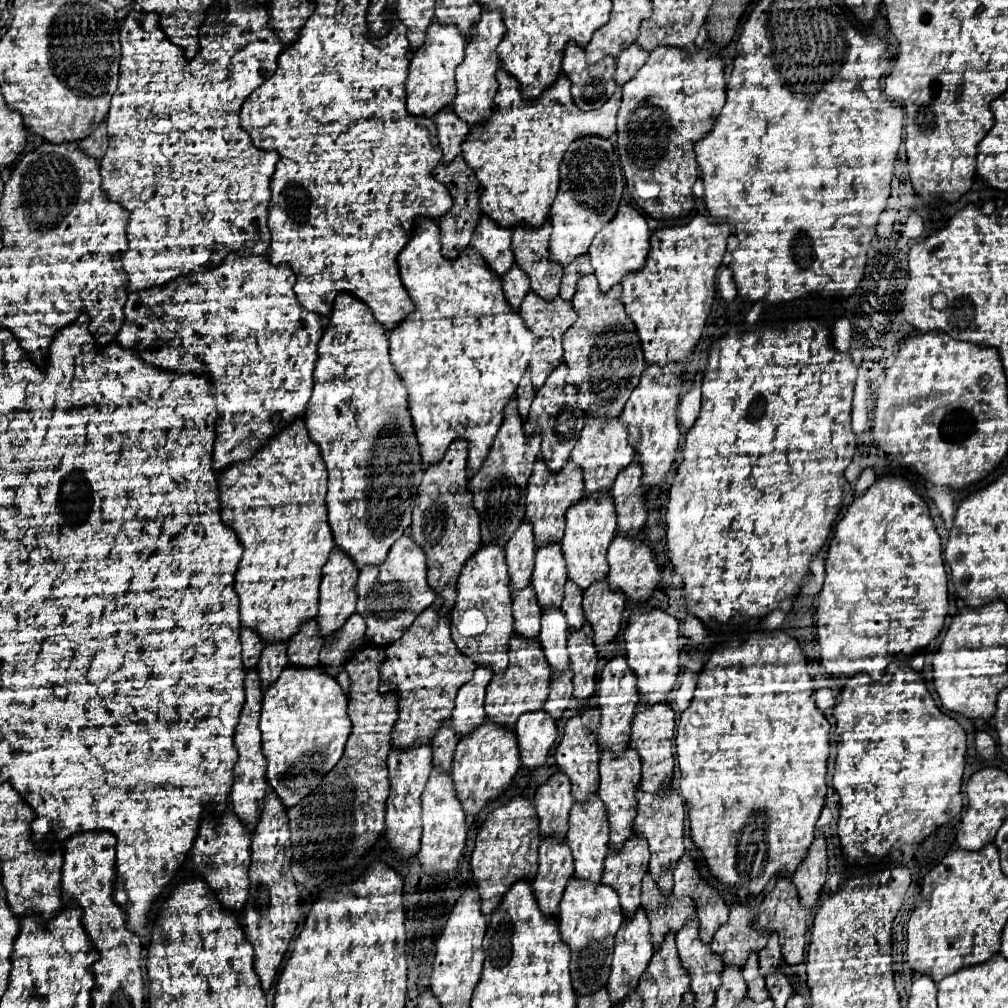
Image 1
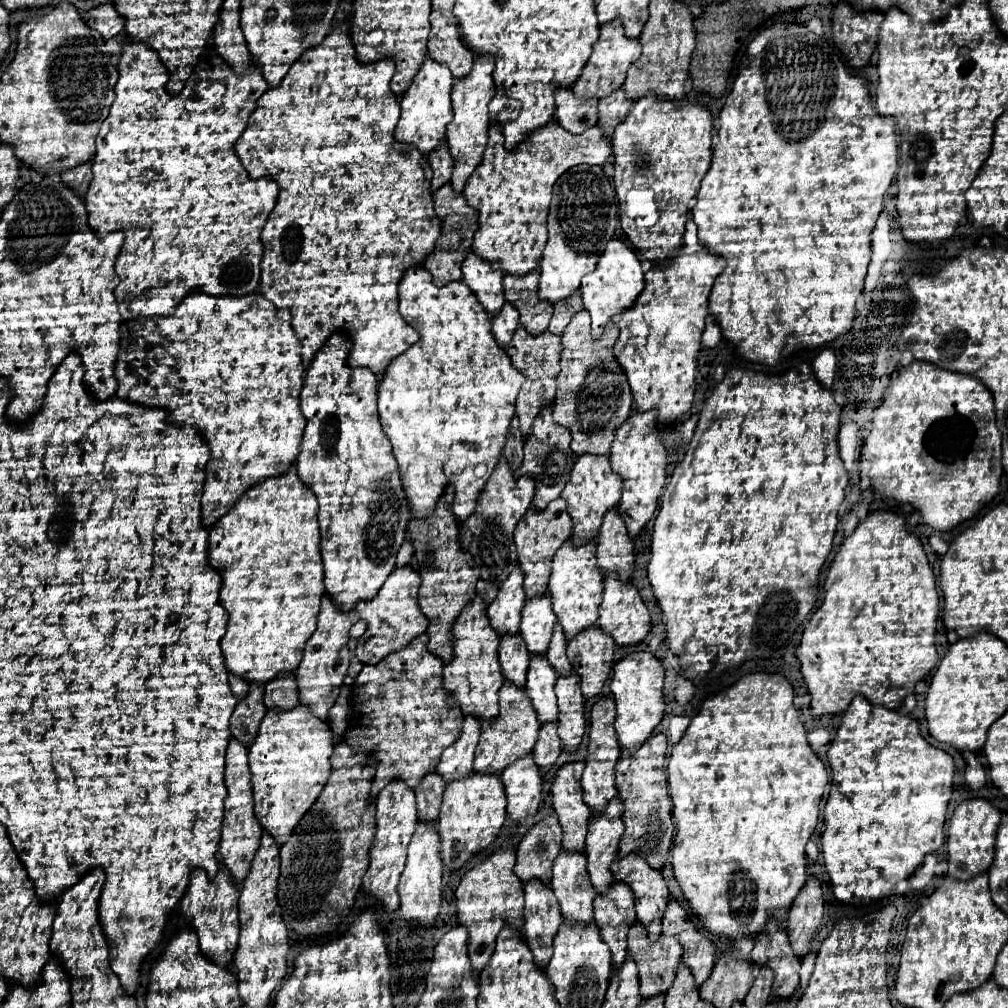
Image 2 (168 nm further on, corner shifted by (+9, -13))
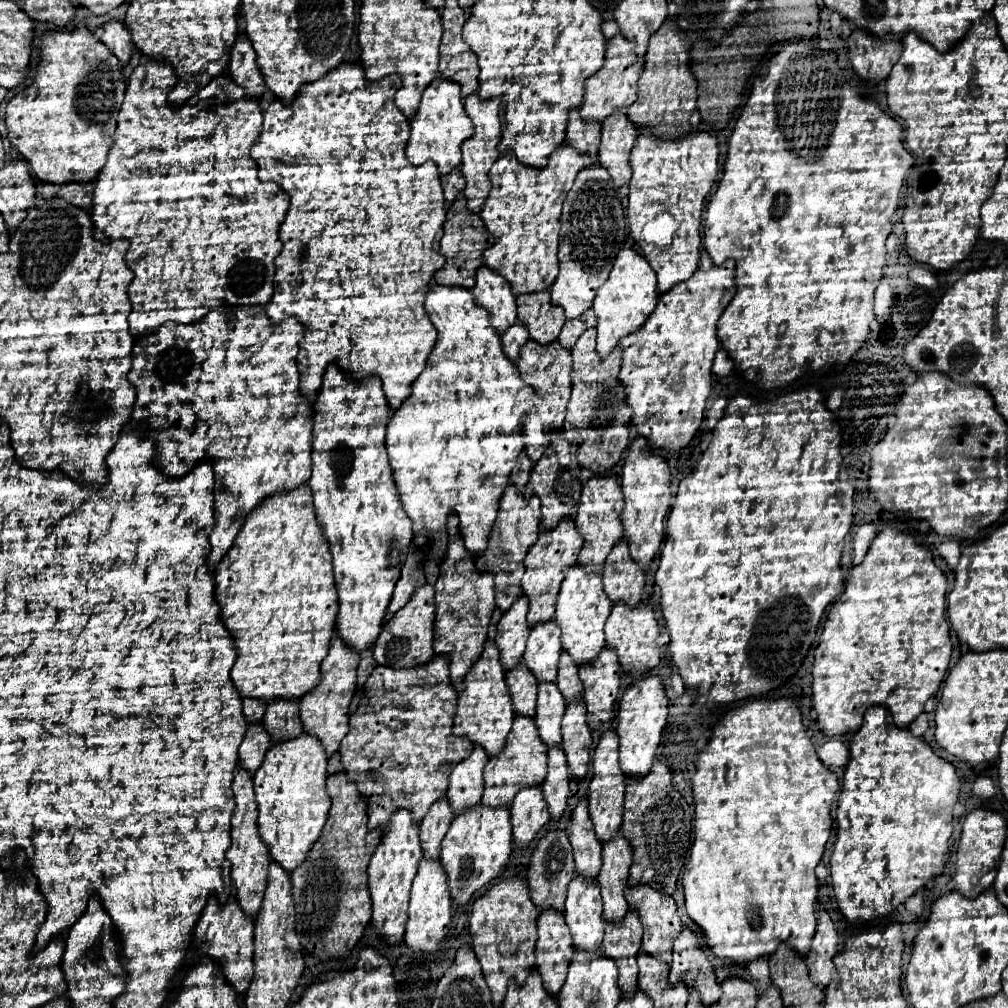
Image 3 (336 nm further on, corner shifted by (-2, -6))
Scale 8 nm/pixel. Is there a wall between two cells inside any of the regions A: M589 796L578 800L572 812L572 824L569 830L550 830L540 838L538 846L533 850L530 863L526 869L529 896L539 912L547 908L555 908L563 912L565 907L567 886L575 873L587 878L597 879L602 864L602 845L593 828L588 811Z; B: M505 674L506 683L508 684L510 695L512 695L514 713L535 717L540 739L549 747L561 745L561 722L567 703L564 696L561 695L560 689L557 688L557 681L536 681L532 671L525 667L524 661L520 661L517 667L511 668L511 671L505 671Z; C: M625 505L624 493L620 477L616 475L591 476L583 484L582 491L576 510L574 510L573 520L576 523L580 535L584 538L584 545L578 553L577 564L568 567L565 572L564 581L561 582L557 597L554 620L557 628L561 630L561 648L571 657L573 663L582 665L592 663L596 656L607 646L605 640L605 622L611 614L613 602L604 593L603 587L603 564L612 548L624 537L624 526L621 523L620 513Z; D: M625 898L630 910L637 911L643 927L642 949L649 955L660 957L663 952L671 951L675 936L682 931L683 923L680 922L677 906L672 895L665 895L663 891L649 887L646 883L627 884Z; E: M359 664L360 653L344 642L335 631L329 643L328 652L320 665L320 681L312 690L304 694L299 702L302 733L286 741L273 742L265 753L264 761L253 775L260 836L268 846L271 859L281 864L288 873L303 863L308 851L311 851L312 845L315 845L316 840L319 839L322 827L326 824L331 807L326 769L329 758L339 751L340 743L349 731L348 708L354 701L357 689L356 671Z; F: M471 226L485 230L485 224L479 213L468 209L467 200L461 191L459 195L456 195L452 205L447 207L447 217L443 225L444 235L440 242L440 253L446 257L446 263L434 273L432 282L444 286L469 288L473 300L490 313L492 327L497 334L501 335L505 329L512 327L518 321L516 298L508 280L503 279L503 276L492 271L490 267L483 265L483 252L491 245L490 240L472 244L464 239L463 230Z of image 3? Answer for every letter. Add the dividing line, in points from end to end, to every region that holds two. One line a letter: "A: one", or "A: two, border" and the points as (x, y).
A: two, border (568, 831), (572, 852), (575, 872)
B: two, border (540, 682), (536, 689), (535, 716)
C: two, border (577, 563), (579, 562), (590, 572), (601, 572)
D: one
E: two, border (303, 731), (305, 730), (315, 735), (320, 740), (329, 757)
F: two, border (482, 265), (475, 271), (471, 289)

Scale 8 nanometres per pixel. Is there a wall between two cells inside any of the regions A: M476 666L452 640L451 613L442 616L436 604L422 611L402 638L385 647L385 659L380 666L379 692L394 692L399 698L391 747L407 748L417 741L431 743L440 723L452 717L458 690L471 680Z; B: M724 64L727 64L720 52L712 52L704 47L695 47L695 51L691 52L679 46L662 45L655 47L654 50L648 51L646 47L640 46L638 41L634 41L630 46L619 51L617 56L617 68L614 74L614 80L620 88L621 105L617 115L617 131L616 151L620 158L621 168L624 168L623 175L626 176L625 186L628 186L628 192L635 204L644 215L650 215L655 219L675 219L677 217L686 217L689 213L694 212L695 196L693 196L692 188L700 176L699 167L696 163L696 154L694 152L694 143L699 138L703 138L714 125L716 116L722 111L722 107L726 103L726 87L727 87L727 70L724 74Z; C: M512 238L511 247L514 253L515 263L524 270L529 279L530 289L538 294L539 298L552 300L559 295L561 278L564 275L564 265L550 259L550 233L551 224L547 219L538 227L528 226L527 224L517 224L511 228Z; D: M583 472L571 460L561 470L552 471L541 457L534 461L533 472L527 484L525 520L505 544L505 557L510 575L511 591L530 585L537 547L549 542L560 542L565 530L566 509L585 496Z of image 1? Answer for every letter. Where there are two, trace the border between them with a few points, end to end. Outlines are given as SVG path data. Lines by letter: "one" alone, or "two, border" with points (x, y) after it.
A: one
B: two, border (650, 51), (644, 63), (633, 76), (619, 86)
C: one
D: two, border (525, 520), (532, 527), (537, 546)

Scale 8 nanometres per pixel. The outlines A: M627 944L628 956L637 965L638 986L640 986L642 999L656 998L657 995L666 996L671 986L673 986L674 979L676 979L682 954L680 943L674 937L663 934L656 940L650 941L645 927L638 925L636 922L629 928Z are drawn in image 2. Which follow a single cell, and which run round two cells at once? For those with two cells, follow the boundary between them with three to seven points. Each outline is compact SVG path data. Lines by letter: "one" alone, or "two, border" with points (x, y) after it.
A: one

